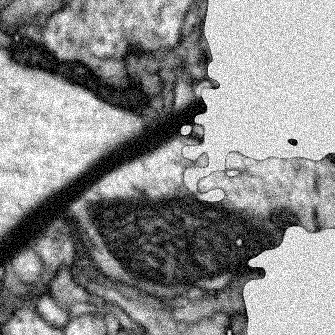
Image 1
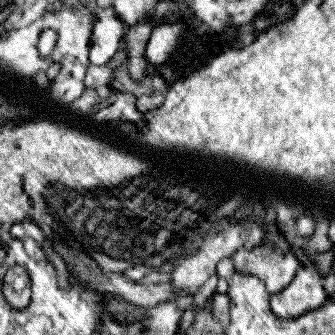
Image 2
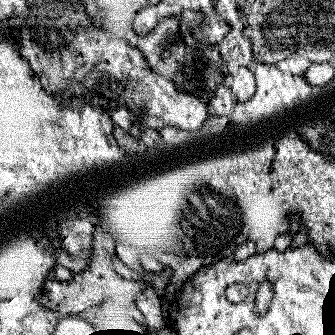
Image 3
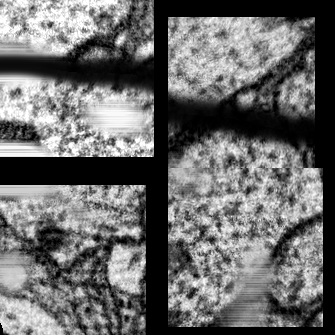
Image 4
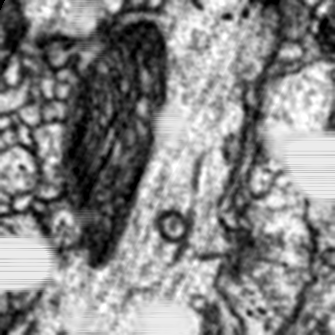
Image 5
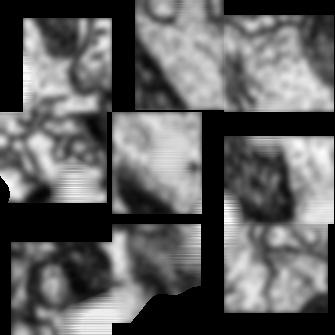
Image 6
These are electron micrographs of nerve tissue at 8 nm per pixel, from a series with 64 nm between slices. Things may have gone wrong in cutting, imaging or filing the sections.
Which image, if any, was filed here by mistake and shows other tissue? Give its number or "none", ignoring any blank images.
4

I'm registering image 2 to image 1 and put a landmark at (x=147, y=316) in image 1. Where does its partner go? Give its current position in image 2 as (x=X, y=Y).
(x=187, y=283)

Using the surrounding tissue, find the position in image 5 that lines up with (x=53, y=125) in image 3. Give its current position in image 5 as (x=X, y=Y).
(x=208, y=289)

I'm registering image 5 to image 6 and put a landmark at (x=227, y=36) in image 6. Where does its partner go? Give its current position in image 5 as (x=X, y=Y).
(x=252, y=183)

